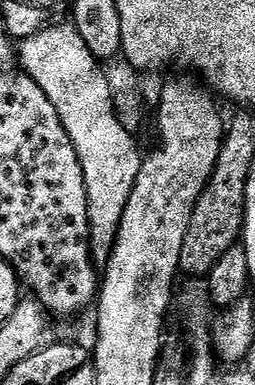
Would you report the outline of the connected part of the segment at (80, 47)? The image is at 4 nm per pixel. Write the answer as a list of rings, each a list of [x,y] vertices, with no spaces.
[[[50,24],[35,36],[20,39],[19,62],[20,58],[20,69],[47,92],[47,100],[55,104],[55,112],[59,112],[59,120],[75,144],[87,184],[89,247],[93,249],[94,263],[104,264],[115,248],[123,208],[127,208],[127,200],[131,200],[131,188],[135,188],[139,176],[143,150],[141,154],[134,135],[120,122],[106,71],[74,26]]]

